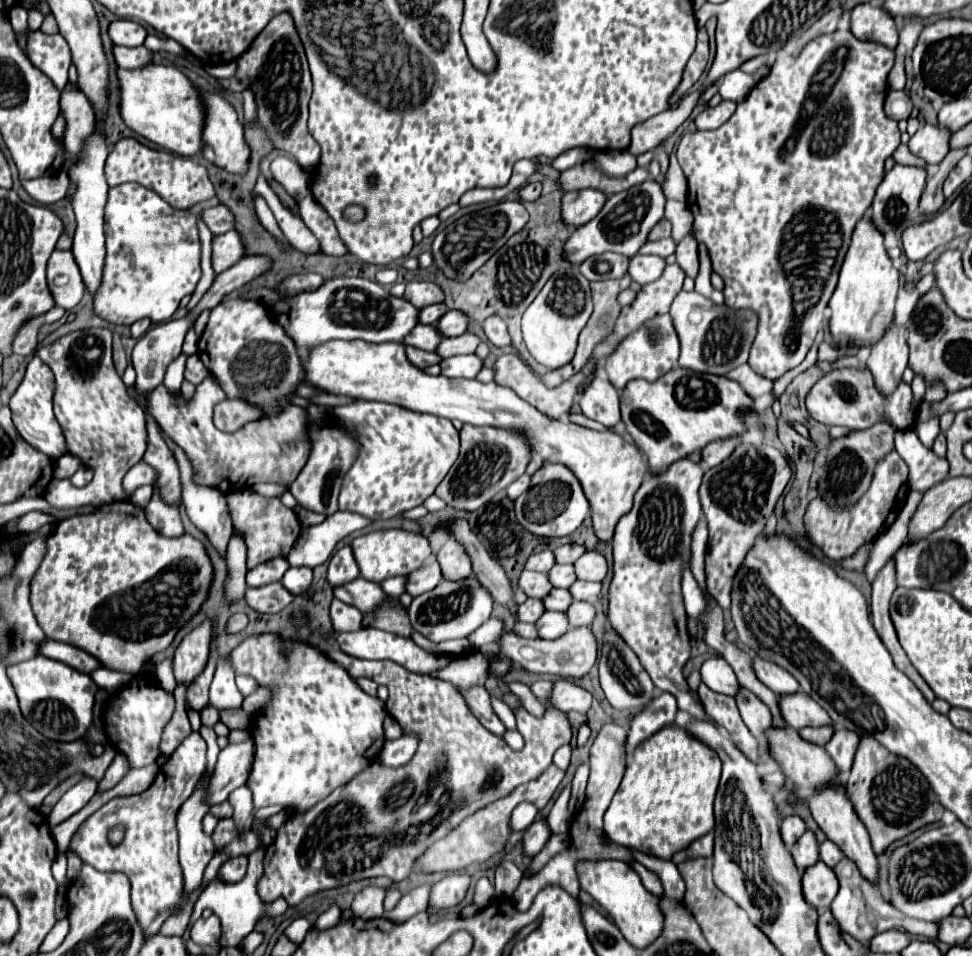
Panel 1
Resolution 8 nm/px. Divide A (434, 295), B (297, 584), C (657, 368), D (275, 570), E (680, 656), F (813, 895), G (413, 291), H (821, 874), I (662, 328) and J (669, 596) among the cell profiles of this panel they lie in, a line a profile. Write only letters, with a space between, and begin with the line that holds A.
A G
B
C I
D
E J
F H

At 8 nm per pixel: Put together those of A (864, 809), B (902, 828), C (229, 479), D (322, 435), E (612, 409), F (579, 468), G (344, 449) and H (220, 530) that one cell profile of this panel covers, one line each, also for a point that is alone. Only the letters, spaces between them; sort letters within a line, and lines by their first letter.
A B
C
D G
E
F
H

